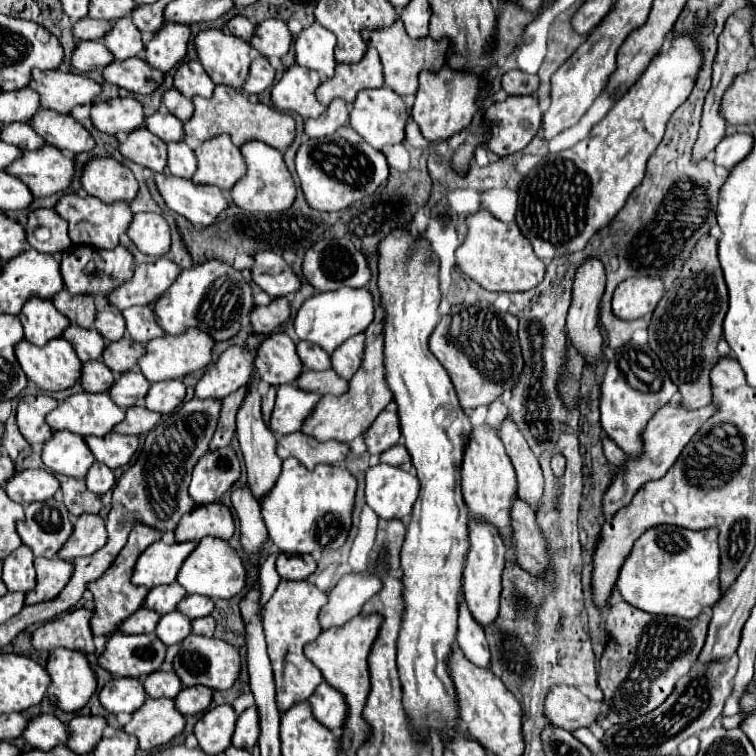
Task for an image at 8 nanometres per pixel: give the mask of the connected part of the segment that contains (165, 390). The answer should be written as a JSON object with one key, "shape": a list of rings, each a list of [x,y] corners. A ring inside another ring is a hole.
{"shape":[[[164,380],[164,382],[152,384],[152,388],[148,390],[148,394],[144,398],[144,406],[152,412],[168,414],[176,406],[182,404],[184,396],[186,396],[186,388],[184,388],[182,380]]]}

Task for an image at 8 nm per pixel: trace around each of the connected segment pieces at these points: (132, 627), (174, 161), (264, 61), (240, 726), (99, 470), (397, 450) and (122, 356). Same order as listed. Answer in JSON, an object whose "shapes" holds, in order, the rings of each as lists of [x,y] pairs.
{"shapes":[[[[140,608],[138,612],[134,612],[132,616],[128,616],[122,624],[120,624],[120,632],[124,634],[152,634],[158,622],[158,614],[148,610],[148,608]]],[[[168,142],[168,172],[182,178],[192,178],[196,172],[194,150],[184,142]]],[[[256,56],[250,64],[250,74],[248,74],[242,90],[246,94],[260,94],[260,92],[264,92],[266,88],[272,86],[274,76],[276,76],[276,72],[270,66],[268,58],[266,56]]],[[[252,706],[238,716],[236,730],[232,736],[232,746],[238,746],[242,750],[252,750],[256,742],[258,742],[258,722],[256,722],[256,706]]],[[[94,462],[94,464],[90,466],[88,474],[86,474],[86,486],[88,486],[88,490],[92,490],[94,494],[104,494],[104,492],[108,492],[108,490],[114,486],[114,482],[116,482],[114,472],[112,472],[108,466],[100,464],[100,462]]],[[[396,444],[392,448],[388,448],[386,452],[380,454],[380,462],[384,464],[390,464],[390,466],[396,466],[396,468],[402,468],[402,470],[412,470],[412,462],[410,462],[410,454],[406,450],[406,446],[402,444]]],[[[124,336],[116,342],[110,342],[102,352],[102,362],[118,376],[136,366],[138,358],[144,354],[144,346],[134,342],[130,336]]]]}

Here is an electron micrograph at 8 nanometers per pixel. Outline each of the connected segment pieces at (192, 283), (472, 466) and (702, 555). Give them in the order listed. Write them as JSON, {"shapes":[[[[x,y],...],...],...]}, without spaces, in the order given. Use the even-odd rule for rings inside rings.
{"shapes":[[[[208,260],[204,264],[182,270],[168,292],[152,302],[156,324],[166,334],[180,334],[182,330],[194,326],[210,334],[214,340],[228,340],[236,336],[242,324],[248,322],[248,312],[252,306],[254,302],[250,282],[242,276],[242,272],[220,260]]],[[[482,424],[472,428],[470,436],[466,438],[464,448],[464,460],[462,460],[462,494],[464,502],[468,504],[470,514],[492,522],[504,540],[504,544],[510,548],[510,504],[516,496],[516,474],[512,468],[512,462],[504,450],[504,444],[498,436],[498,430],[490,424]]],[[[676,526],[648,528],[624,560],[616,588],[628,604],[652,614],[670,614],[680,618],[696,618],[704,606],[720,600],[720,552],[718,530],[686,530]]]]}

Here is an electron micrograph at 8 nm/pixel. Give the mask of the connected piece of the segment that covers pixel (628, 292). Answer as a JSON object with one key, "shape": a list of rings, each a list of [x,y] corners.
{"shape":[[[640,276],[624,280],[612,300],[612,310],[622,320],[634,320],[650,314],[664,296],[664,280],[654,276]]]}

